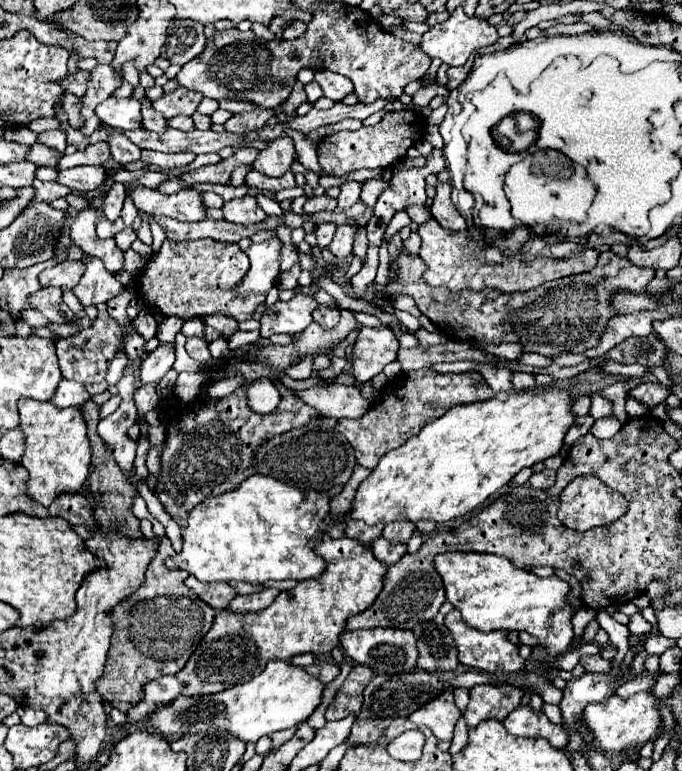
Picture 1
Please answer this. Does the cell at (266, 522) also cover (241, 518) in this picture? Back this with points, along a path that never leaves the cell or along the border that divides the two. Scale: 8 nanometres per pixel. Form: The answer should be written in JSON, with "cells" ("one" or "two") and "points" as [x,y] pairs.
{"cells":"one","points":[[254,524]]}

